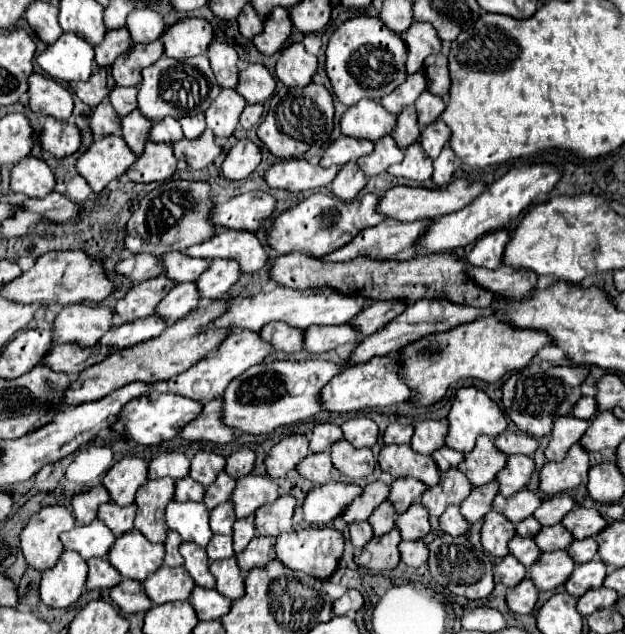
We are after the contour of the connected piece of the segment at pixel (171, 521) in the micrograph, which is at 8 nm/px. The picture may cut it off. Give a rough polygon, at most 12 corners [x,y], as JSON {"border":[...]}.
{"border":[[171,501],[165,523],[183,541],[205,547],[211,539],[203,503]]}

